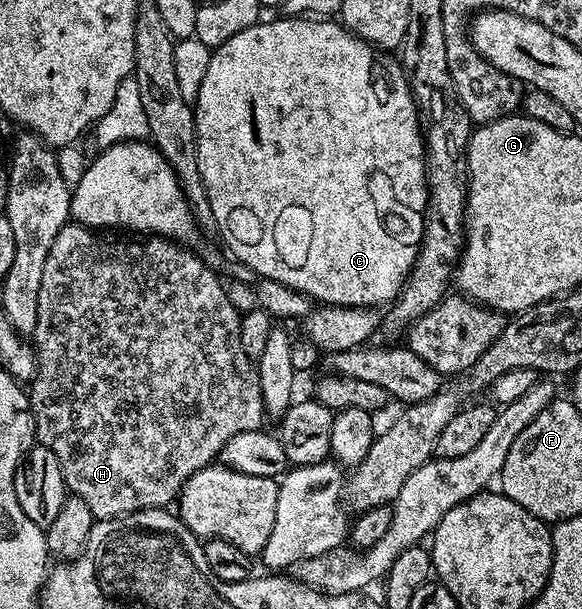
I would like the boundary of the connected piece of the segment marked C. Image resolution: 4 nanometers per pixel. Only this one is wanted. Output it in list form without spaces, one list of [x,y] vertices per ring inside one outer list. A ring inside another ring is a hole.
[[[284,18],[285,20],[264,19],[258,24],[249,26],[249,30],[241,30],[241,34],[233,34],[229,42],[225,42],[221,47],[214,49],[209,58],[209,70],[205,70],[205,82],[201,82],[201,90],[197,94],[193,111],[195,113],[195,141],[197,142],[197,162],[201,170],[203,185],[209,198],[209,206],[213,210],[214,227],[219,227],[219,232],[223,235],[223,240],[227,243],[227,248],[248,268],[251,272],[256,272],[256,277],[273,282],[281,282],[301,294],[305,294],[313,302],[320,305],[336,304],[342,308],[374,308],[378,309],[379,304],[387,306],[394,301],[407,282],[407,277],[411,275],[411,267],[415,264],[415,259],[419,256],[419,245],[423,242],[423,221],[427,210],[427,145],[423,143],[423,129],[421,127],[421,117],[419,105],[415,103],[415,96],[411,93],[411,85],[407,74],[403,70],[402,63],[395,60],[394,55],[384,54],[377,50],[372,44],[367,44],[359,36],[355,36],[348,28],[344,28],[342,23],[331,18]]]

